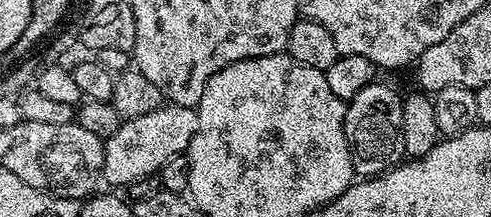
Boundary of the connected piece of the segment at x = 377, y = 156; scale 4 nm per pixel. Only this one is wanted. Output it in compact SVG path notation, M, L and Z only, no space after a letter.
M378 80L367 84L367 88L363 88L363 92L357 93L345 108L345 135L353 161L353 173L362 179L376 178L386 170L393 169L406 157L401 131L403 128L403 98L400 93L397 95L391 87L384 86L383 82Z

